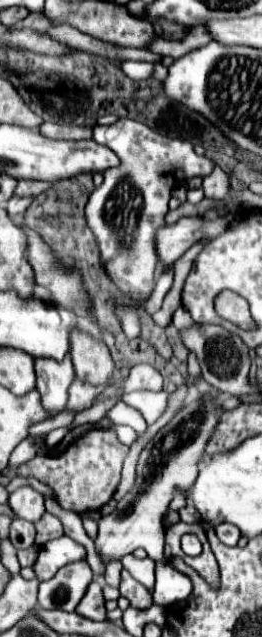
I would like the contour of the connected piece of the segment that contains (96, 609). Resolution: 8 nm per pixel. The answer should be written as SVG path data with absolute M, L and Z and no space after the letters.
M91 581L91 585L87 587L87 593L83 595L83 599L77 605L77 613L93 619L93 621L105 621L105 599L101 593L101 583L99 581Z

